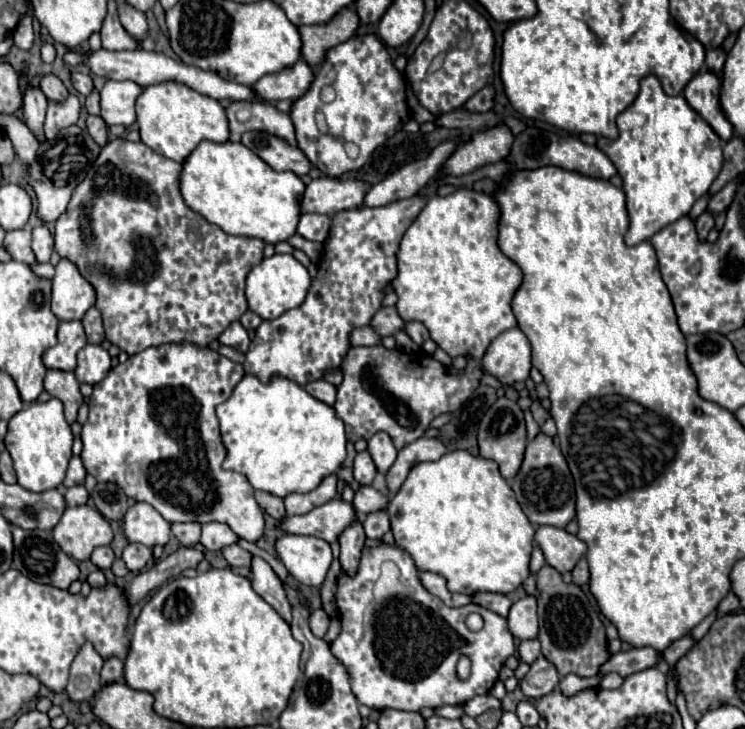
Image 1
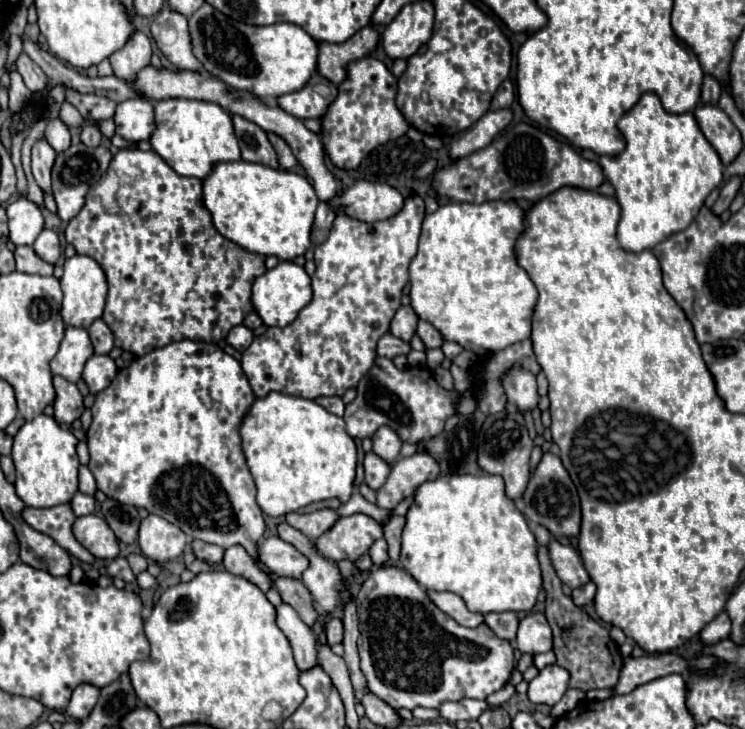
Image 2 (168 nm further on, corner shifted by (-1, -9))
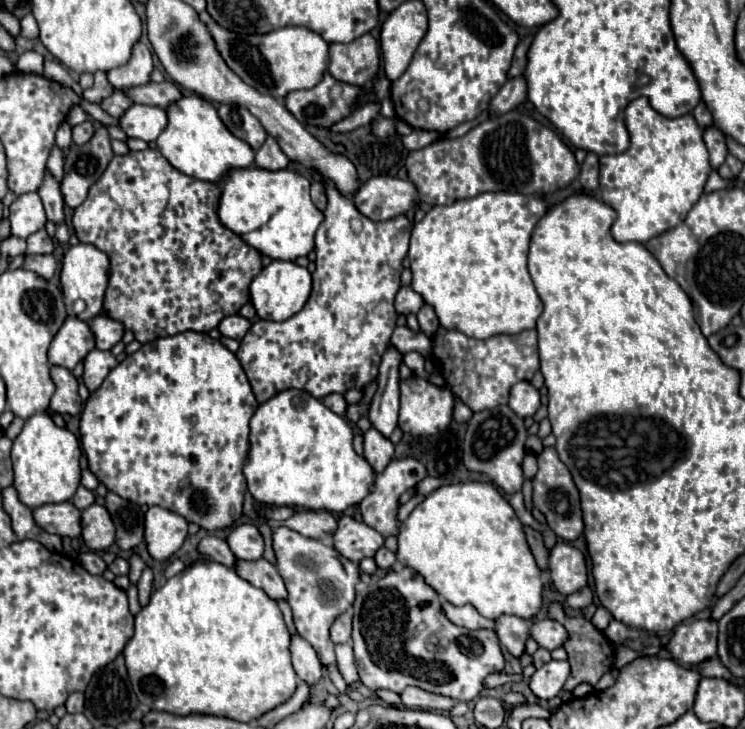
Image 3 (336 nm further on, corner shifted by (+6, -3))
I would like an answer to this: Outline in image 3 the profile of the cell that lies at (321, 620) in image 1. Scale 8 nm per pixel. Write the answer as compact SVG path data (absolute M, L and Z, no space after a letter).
M351 610L349 612L343 612L335 622L333 622L333 628L329 630L331 634L331 640L335 644L339 642L347 642L351 638Z

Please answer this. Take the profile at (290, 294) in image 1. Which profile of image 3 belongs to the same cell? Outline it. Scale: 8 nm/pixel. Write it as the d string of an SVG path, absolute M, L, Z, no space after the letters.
M273 260L269 266L265 266L251 282L249 294L251 294L251 302L259 314L259 318L263 320L287 320L293 314L297 314L311 292L311 274L307 268L295 264L295 262L285 262L285 260Z

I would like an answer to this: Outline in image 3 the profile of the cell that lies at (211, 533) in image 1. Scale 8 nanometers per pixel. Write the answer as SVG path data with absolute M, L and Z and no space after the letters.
M265 558L249 562L249 560L237 560L233 570L245 578L247 582L251 582L253 586L265 590L273 600L279 598L287 598L287 590L285 584L281 580L281 574L277 572L277 568L273 564L269 564Z

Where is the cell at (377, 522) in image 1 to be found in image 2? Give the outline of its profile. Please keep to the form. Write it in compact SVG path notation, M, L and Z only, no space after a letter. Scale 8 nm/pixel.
M380 538L380 542L374 542L372 544L372 550L370 550L370 558L376 566L384 566L388 562L388 544L384 538Z

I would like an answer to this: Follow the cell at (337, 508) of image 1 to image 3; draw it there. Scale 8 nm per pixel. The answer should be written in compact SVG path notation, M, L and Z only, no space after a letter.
M341 516L337 532L333 534L333 546L341 556L357 564L361 558L373 556L383 546L383 536L365 522L357 522L353 516Z

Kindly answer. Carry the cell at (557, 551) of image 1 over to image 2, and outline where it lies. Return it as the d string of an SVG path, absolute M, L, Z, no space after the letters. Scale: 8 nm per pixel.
M550 542L548 550L550 550L554 570L566 586L570 586L574 590L578 586L584 586L590 580L588 572L582 566L578 552L572 546L562 546L560 542Z

